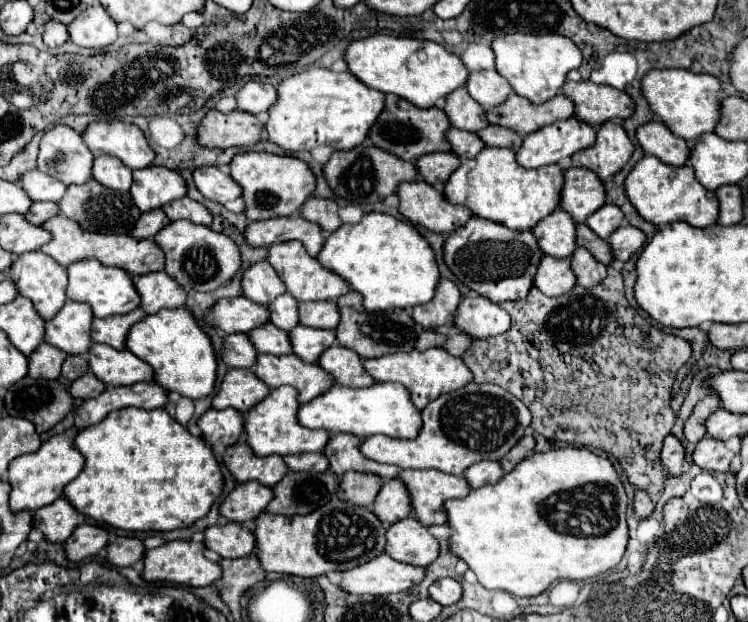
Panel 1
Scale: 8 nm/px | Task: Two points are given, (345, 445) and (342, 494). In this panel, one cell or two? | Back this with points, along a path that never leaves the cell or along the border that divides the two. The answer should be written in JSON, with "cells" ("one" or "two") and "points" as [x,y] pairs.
{"cells":"two","points":[[340,477],[343,477],[347,472],[355,471],[369,473],[370,475],[377,475],[379,476],[379,478],[382,478],[383,480]]}

